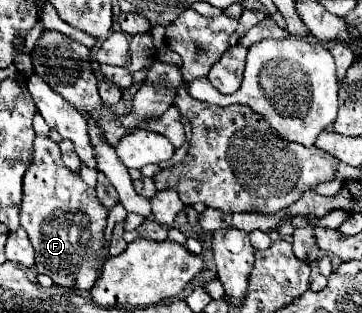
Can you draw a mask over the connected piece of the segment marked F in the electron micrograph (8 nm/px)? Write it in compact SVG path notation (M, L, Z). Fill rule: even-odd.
M35 137L33 163L27 167L23 177L23 203L21 203L21 227L27 231L35 247L35 267L39 273L49 275L55 285L89 291L97 281L97 265L103 249L103 229L107 225L107 209L95 195L95 189L85 185L79 173L69 171L61 161L61 151L49 137Z

